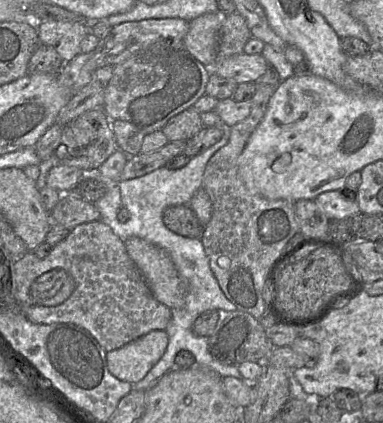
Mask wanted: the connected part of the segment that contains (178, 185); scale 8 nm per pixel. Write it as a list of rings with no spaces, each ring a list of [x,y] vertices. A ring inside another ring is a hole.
[[[223,125],[221,139],[190,159],[180,169],[158,168],[144,176],[121,180],[93,204],[100,213],[100,220],[108,225],[112,231],[125,242],[130,237],[142,238],[163,249],[171,258],[177,272],[187,283],[185,306],[181,309],[171,309],[172,317],[166,328],[168,345],[161,359],[151,368],[139,382],[132,384],[133,389],[147,391],[154,387],[166,373],[171,371],[175,357],[182,350],[189,351],[200,367],[214,370],[221,378],[228,376],[243,379],[237,367],[225,365],[217,361],[210,353],[208,337],[197,336],[192,330],[194,321],[202,313],[219,310],[223,313],[237,310],[220,288],[209,264],[203,244],[200,239],[178,235],[169,230],[163,222],[163,212],[169,206],[188,205],[193,195],[202,188],[205,167],[213,154],[223,147],[231,135],[231,127]]]

